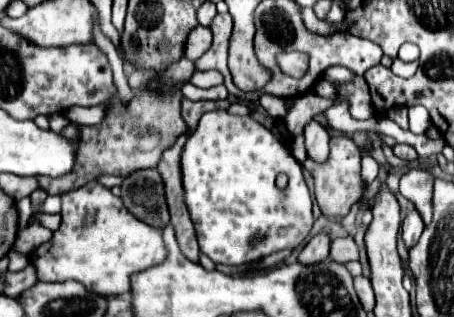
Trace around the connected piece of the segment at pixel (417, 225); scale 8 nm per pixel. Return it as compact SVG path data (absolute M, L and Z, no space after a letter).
M412 209L404 223L402 223L402 241L404 241L404 247L410 249L412 245L416 245L416 241L420 239L422 235L422 229L424 229L424 221L420 217L420 213L416 209Z

